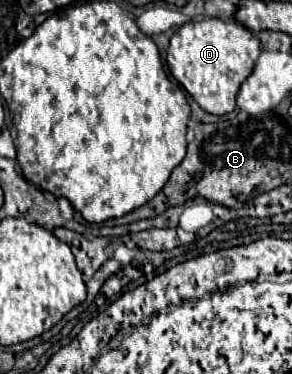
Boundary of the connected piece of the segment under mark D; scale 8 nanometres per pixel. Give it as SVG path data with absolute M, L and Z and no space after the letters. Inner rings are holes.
M199 18L185 22L173 34L167 52L167 68L205 112L221 116L235 110L239 86L251 74L259 54L259 38L245 26L219 18Z

